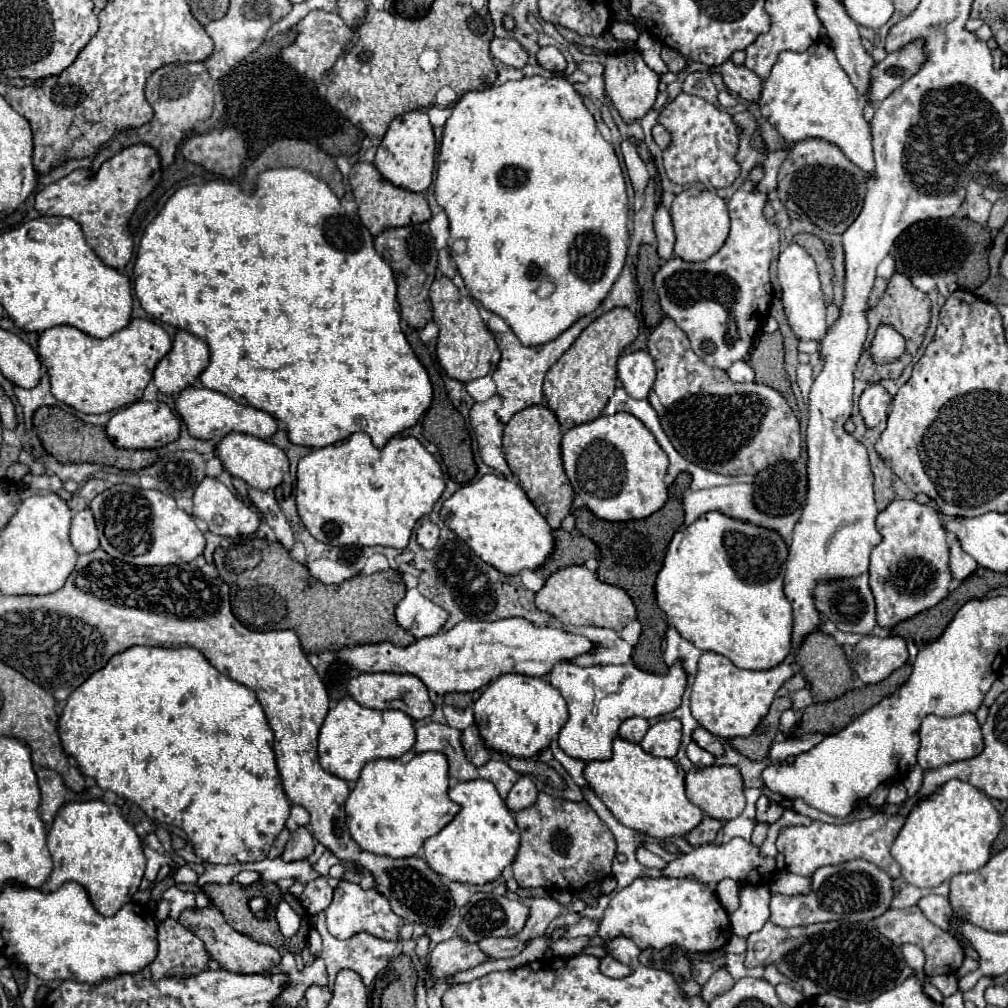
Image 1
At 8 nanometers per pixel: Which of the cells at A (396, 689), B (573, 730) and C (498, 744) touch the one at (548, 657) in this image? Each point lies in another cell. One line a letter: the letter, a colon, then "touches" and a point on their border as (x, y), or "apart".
A: touches (401, 673)
B: touches (556, 663)
C: touches (514, 673)

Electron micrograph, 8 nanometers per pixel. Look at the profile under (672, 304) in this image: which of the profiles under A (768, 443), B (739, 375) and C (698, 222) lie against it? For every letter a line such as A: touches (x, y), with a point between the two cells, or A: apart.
A: touches (691, 346)
B: touches (733, 363)
C: touches (718, 249)

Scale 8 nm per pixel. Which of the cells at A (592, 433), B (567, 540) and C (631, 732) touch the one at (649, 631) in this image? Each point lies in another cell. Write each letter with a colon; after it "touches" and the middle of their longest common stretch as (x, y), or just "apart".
A: touches (630, 519)
B: touches (589, 539)
C: apart

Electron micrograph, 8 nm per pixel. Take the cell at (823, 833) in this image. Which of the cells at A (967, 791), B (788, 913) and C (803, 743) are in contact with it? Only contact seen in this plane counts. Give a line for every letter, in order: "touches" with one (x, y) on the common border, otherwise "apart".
A: touches (891, 852)
B: touches (861, 859)
C: apart

